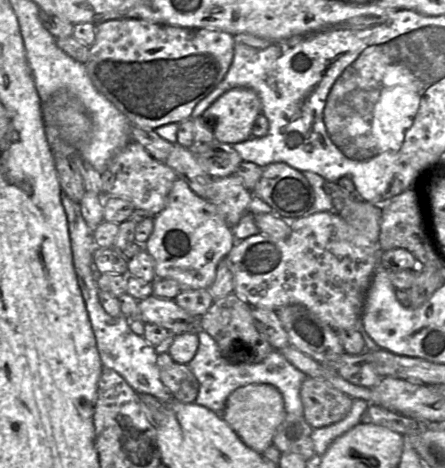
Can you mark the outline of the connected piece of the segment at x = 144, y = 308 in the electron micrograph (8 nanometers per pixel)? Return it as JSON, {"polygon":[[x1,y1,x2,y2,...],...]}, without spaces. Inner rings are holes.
{"polygon":[[149,296,138,300,137,310,129,319,152,323,178,335,198,334,203,330,202,316,193,316,182,309,174,300]]}

